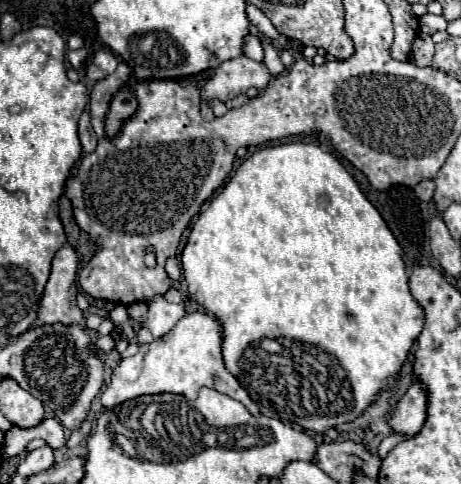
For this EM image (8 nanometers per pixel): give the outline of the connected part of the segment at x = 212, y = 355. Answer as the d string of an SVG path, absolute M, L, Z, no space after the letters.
M201 311L187 313L165 337L161 337L161 339L149 343L149 345L141 345L137 355L121 359L119 367L113 371L111 383L107 385L105 393L101 395L101 403L105 407L115 407L115 405L119 405L119 403L123 403L127 399L135 399L135 397L141 397L141 395L155 395L155 393L179 393L179 395L185 395L187 399L195 399L197 391L201 387L211 387L211 389L217 389L219 393L229 395L235 401L241 401L251 413L259 415L259 407L255 405L255 401L251 401L251 397L247 397L247 391L225 369L223 355L221 355L221 343L223 343L221 335L223 335L223 327L215 317L211 317L207 313L201 313Z

